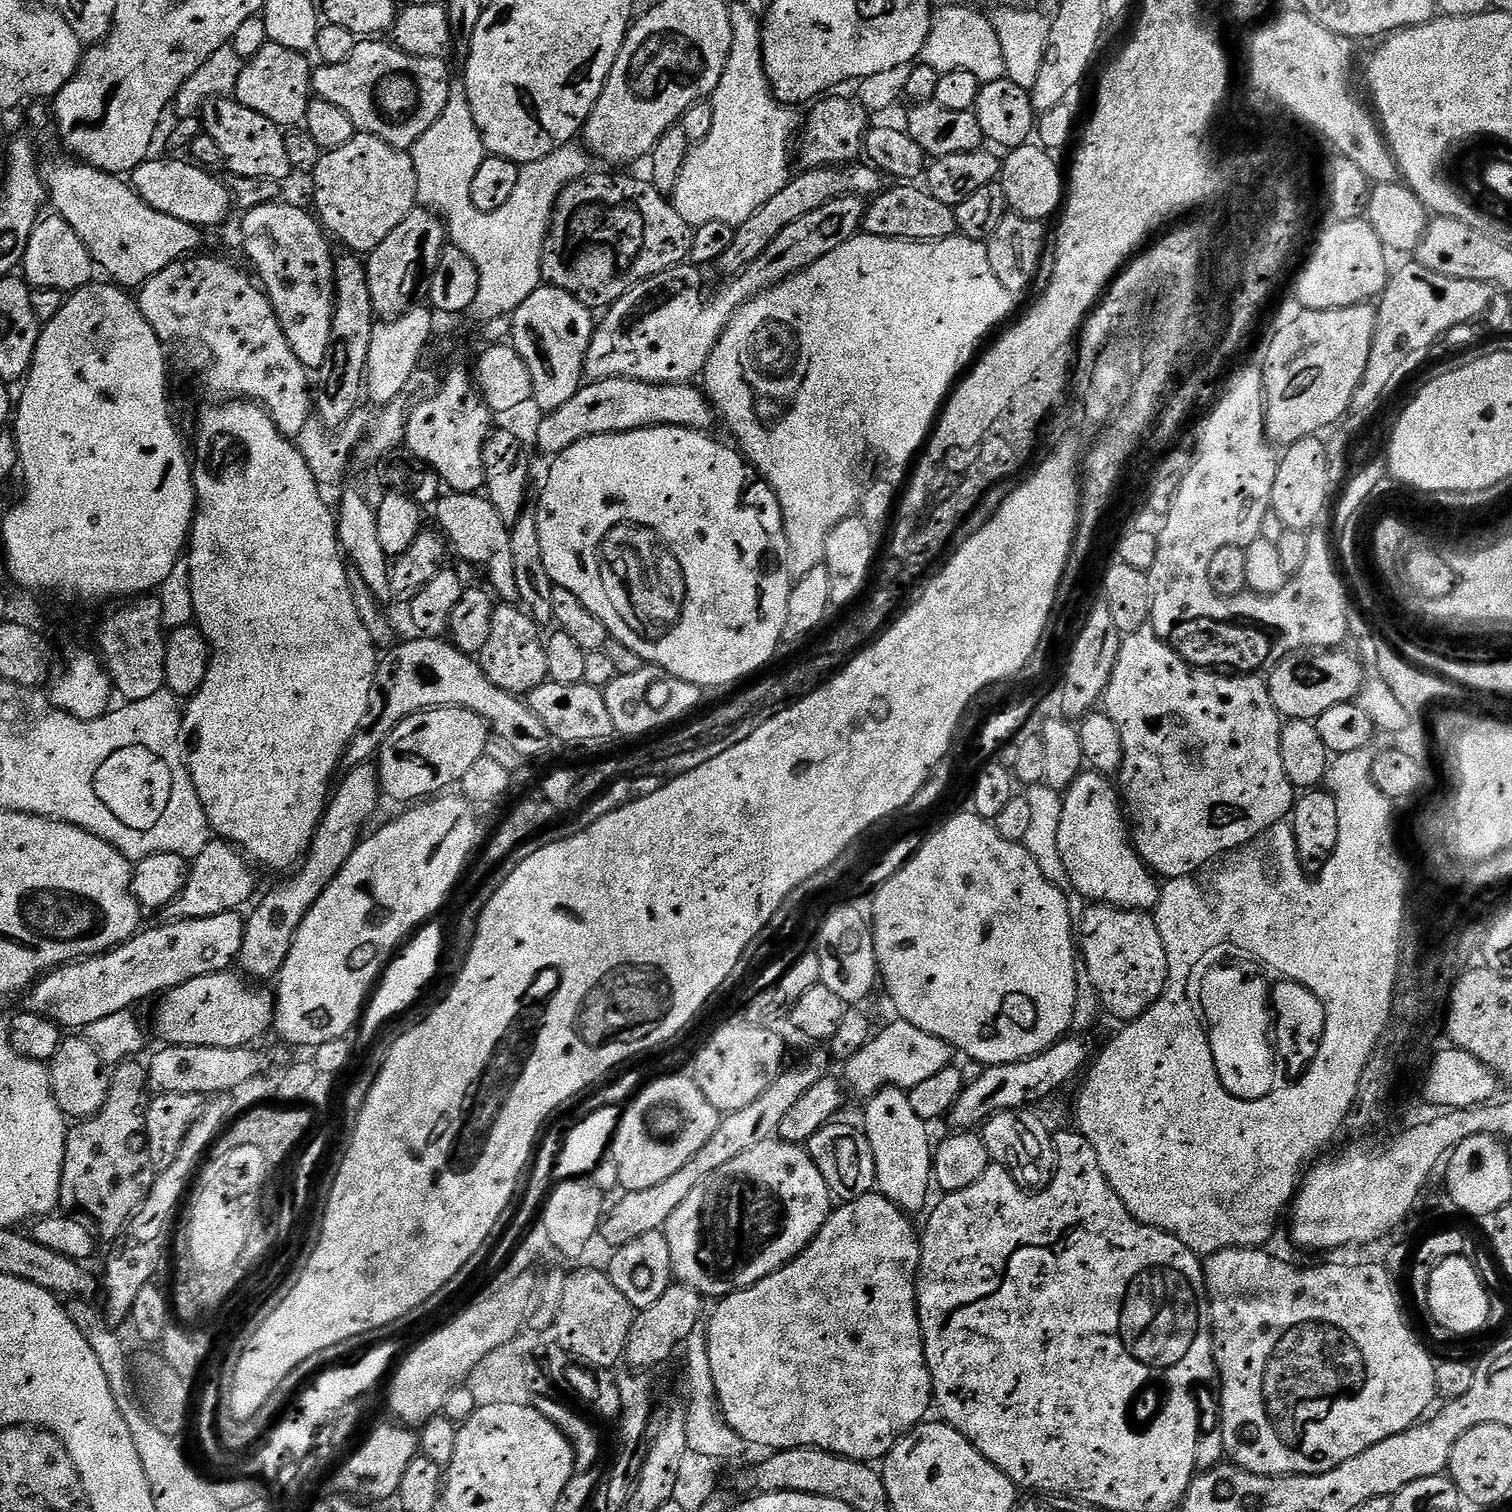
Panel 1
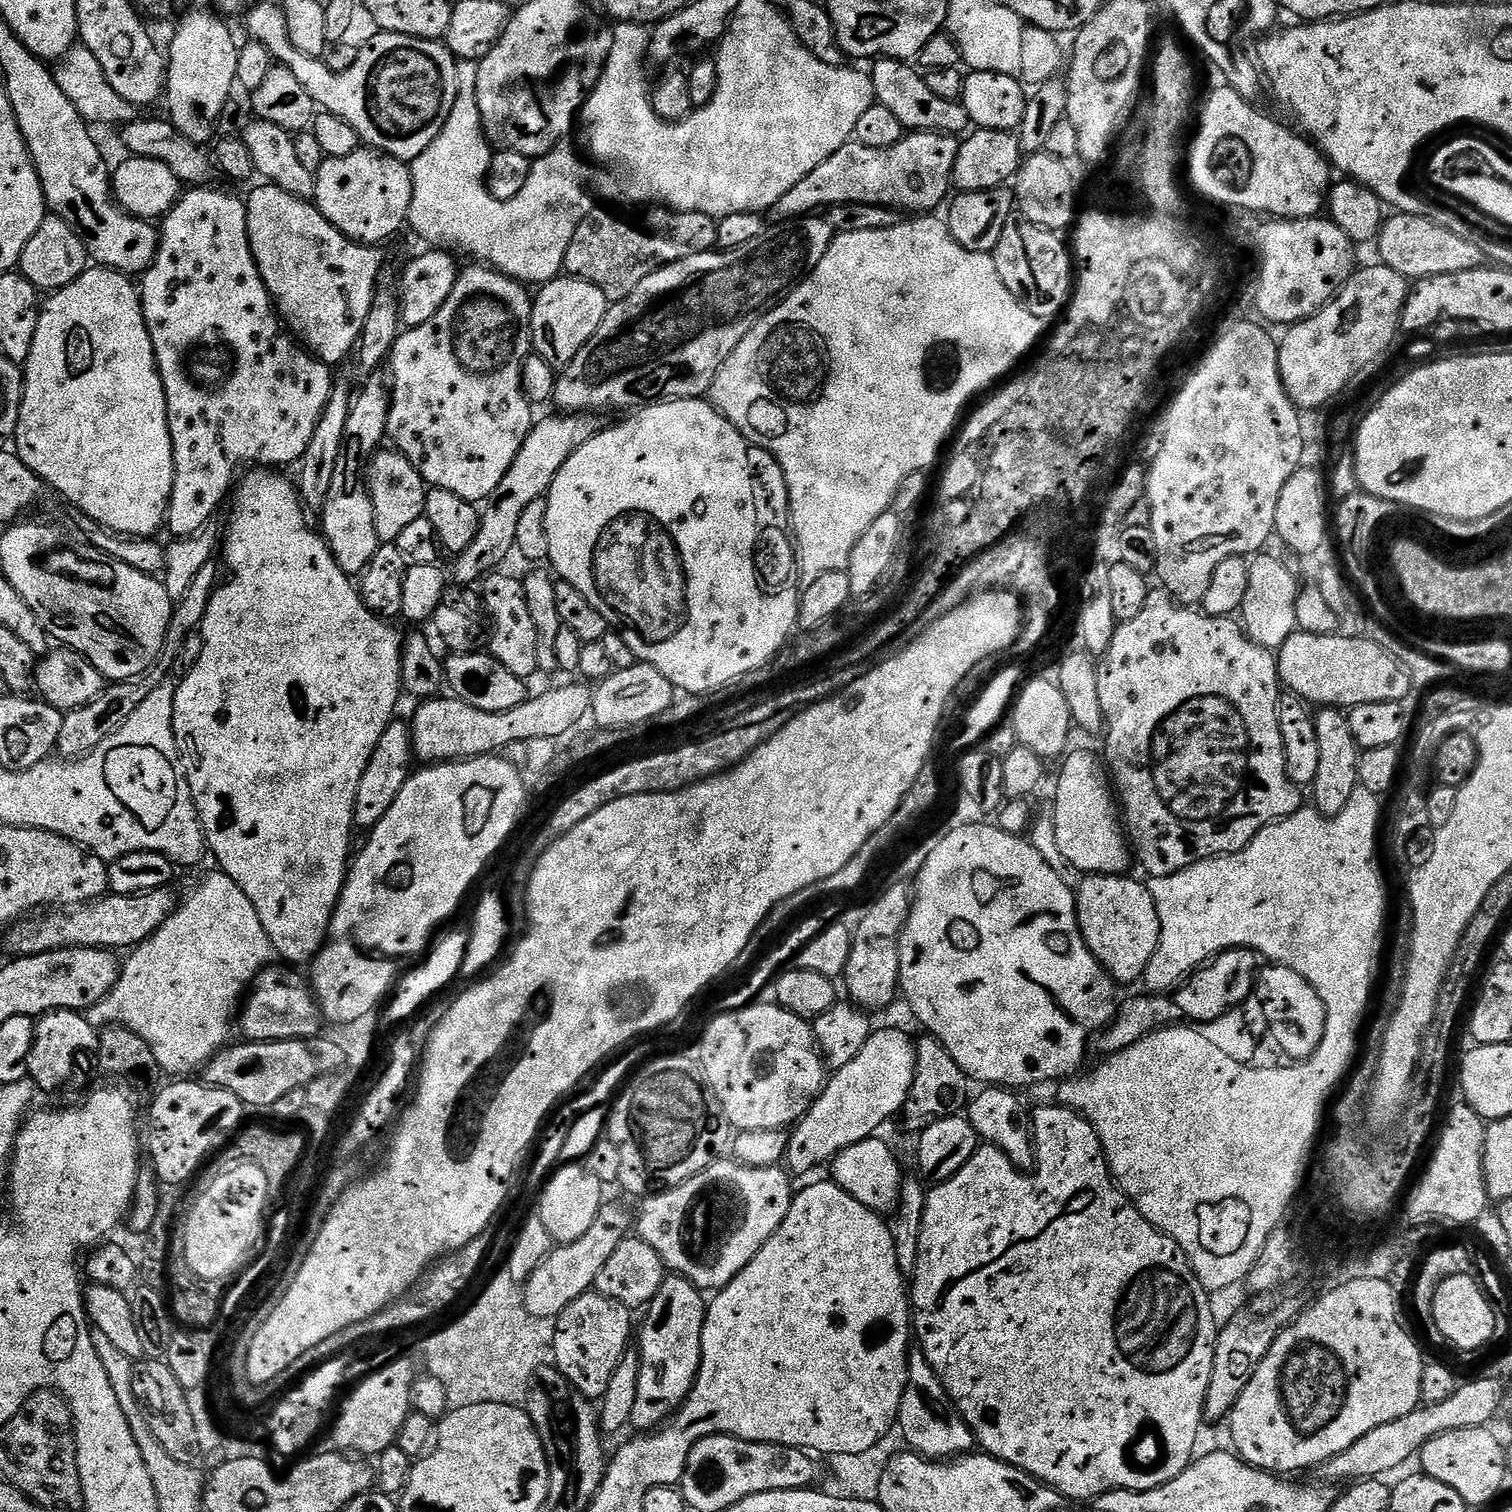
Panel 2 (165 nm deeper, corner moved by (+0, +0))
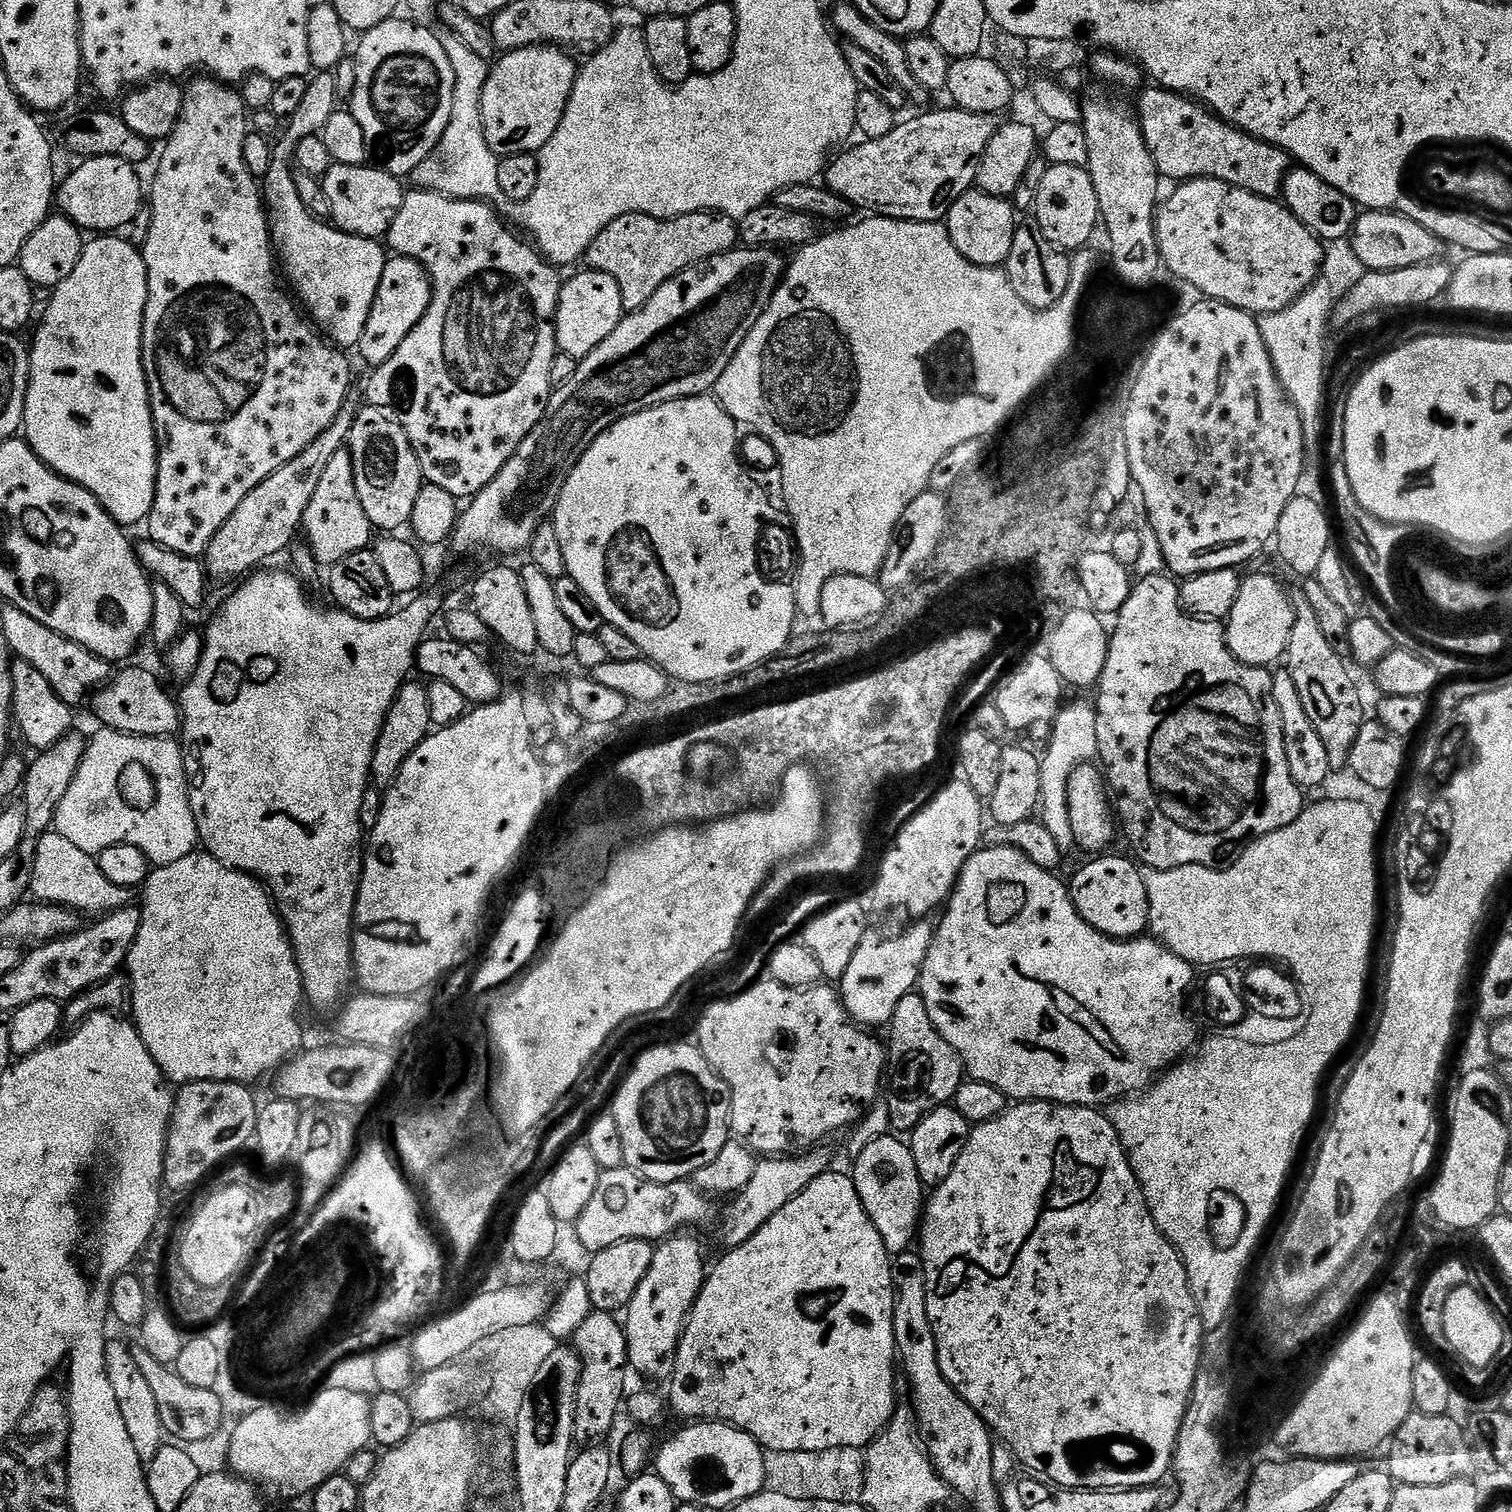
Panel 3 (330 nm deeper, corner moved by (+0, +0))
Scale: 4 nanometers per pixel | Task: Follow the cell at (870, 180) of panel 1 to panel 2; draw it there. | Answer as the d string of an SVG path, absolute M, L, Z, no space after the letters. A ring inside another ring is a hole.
M942 132L905 134L897 144L885 148L849 142L778 199L775 219L795 220L817 210L827 210L833 204L880 204L908 214L931 213L949 199L954 158L958 158L959 149L960 140Z

